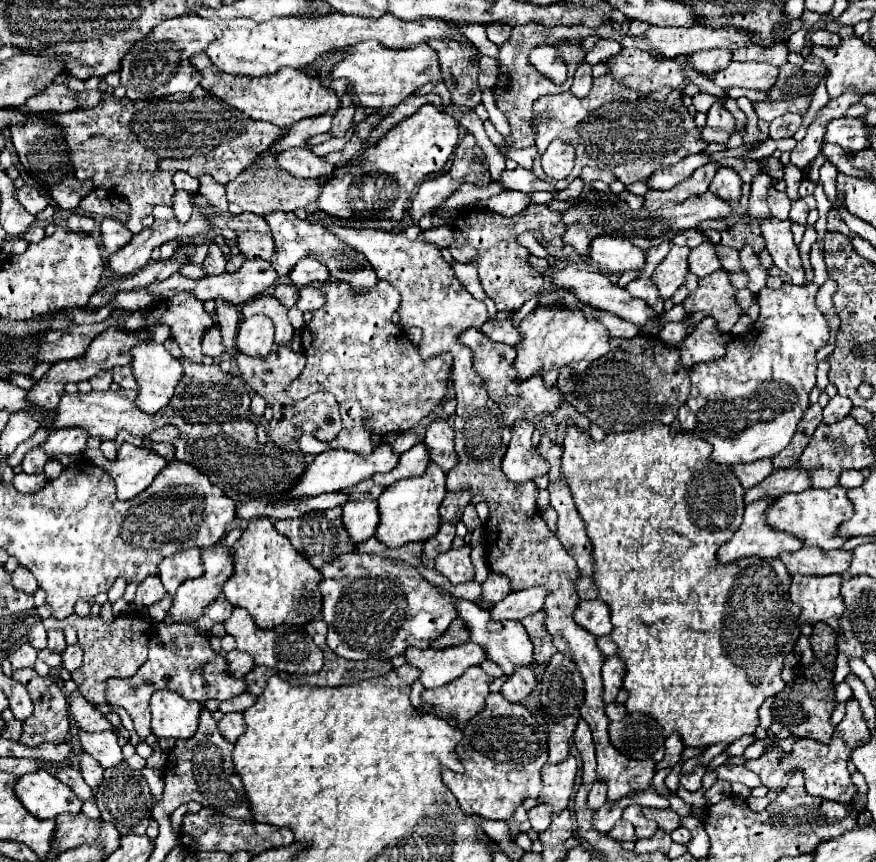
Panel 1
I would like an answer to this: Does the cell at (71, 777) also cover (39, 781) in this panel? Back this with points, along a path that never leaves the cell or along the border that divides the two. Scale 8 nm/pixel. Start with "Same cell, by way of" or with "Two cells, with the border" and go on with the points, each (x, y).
Two cells, with the border (56, 774), (57, 777), (64, 784), (66, 784), (66, 786), (69, 786), (77, 794), (77, 797), (79, 797), (79, 799), (82, 800), (83, 803)

